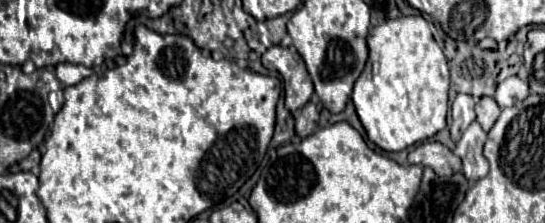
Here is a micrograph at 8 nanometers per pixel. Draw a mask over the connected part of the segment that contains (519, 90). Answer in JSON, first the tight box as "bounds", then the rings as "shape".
{"bounds":[495,77,529,107],"shape":[[[507,77],[505,81],[501,81],[497,85],[497,93],[495,93],[495,101],[499,103],[499,107],[513,107],[513,103],[521,103],[529,93],[529,85],[525,81],[521,81],[519,77]]]}

